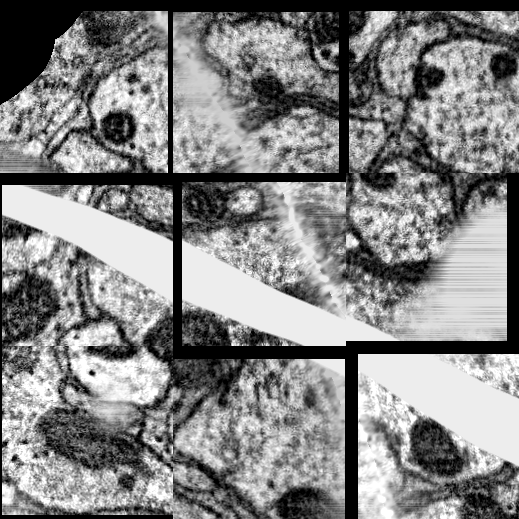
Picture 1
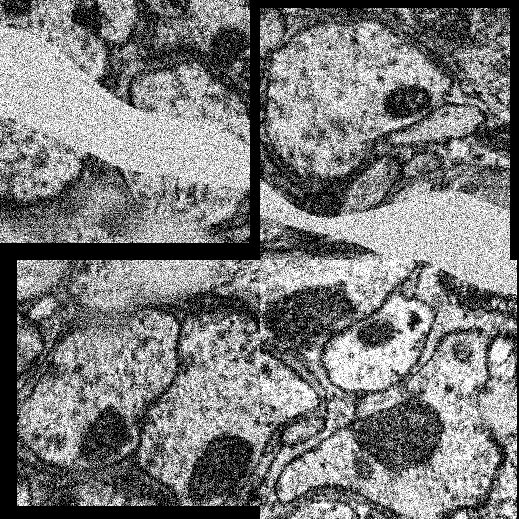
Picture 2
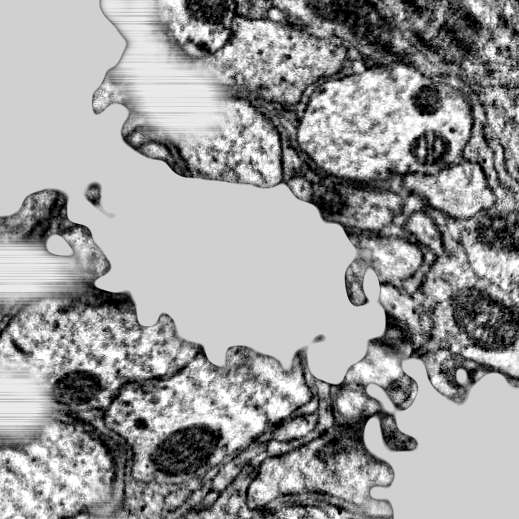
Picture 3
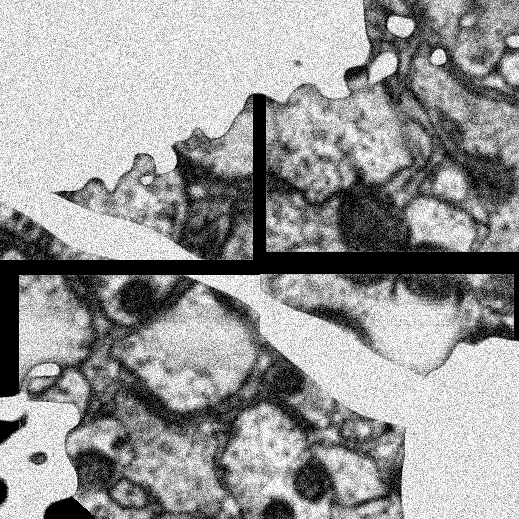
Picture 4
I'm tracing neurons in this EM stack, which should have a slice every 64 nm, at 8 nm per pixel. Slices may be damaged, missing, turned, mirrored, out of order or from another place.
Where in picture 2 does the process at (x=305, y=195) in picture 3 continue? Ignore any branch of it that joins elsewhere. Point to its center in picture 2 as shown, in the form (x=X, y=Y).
(x=265, y=227)

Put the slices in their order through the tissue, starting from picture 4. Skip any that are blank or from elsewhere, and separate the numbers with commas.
4, 3, 1, 2

